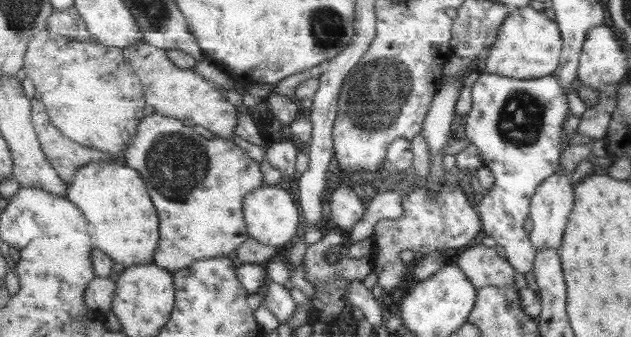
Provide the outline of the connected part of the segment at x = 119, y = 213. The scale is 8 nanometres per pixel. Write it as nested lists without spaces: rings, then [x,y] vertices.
[[[112,159],[79,169],[66,196],[90,222],[94,246],[126,267],[154,264],[160,241],[160,218],[142,174]]]

